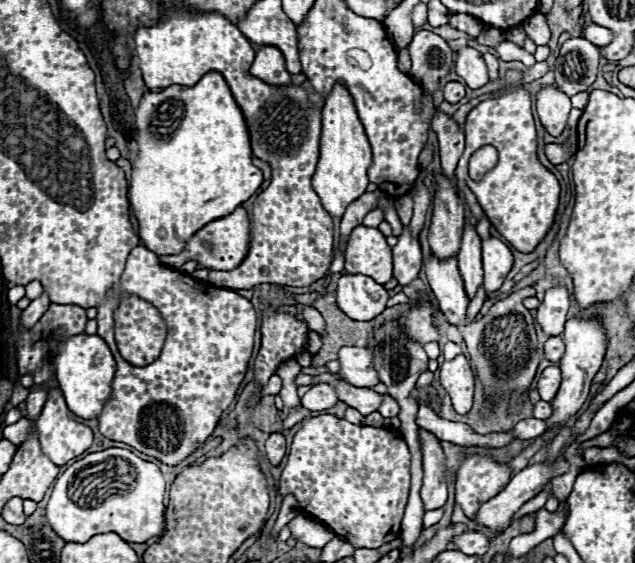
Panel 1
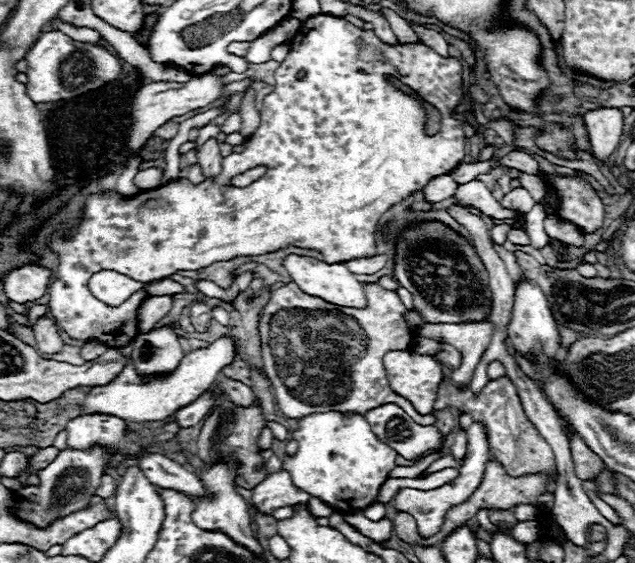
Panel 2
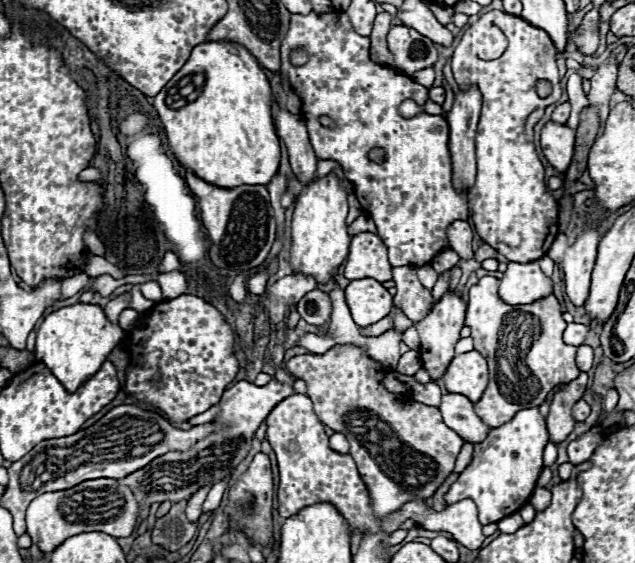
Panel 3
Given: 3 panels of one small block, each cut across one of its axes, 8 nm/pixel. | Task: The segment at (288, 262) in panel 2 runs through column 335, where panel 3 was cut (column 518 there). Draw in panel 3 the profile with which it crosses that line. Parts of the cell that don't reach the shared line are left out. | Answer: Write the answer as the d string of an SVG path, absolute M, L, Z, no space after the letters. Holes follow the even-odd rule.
M508 262L508 268L500 280L500 296L506 304L530 304L550 292L552 280L542 274L536 262Z

